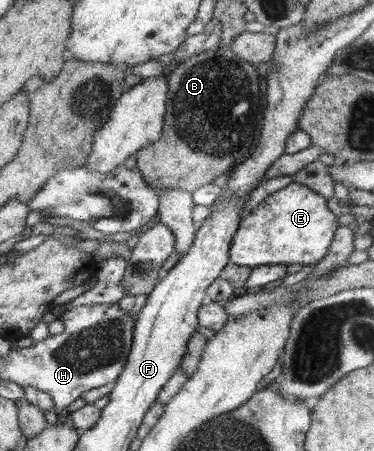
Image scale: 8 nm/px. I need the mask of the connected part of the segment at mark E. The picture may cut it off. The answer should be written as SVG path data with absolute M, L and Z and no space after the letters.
M291 183L259 202L248 216L240 221L229 250L229 262L238 266L255 269L264 265L312 265L323 259L337 231L338 218L328 208L328 200L314 190L299 183Z

